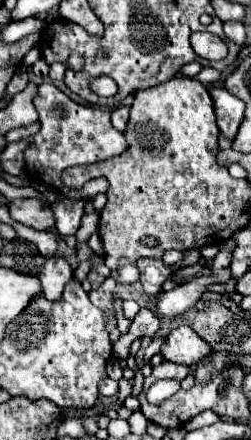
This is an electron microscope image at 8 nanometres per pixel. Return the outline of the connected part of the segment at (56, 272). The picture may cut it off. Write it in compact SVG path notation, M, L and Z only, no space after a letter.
M49 258L39 274L41 278L41 284L43 284L43 296L51 302L59 300L63 296L63 288L65 284L73 278L73 270L71 266L67 264L65 258Z

